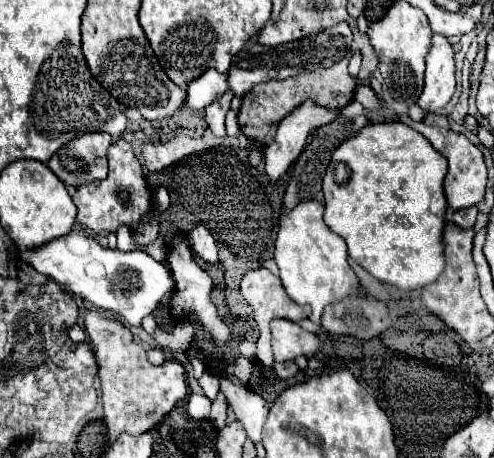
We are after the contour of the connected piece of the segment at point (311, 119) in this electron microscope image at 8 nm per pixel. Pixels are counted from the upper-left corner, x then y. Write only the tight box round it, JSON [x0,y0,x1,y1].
[266,101,340,181]

